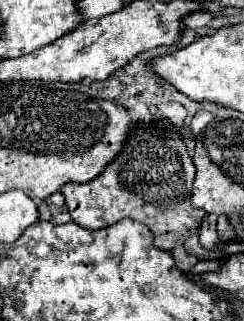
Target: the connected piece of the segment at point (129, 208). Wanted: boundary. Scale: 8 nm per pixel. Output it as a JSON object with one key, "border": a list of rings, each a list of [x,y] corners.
{"border":[[[148,126],[130,138],[120,156],[110,162],[98,178],[86,184],[66,184],[60,192],[76,224],[88,230],[100,230],[124,218],[132,218],[152,228],[156,248],[172,250],[196,234],[204,218],[204,212],[190,204],[194,174],[196,168],[178,132]]]}

